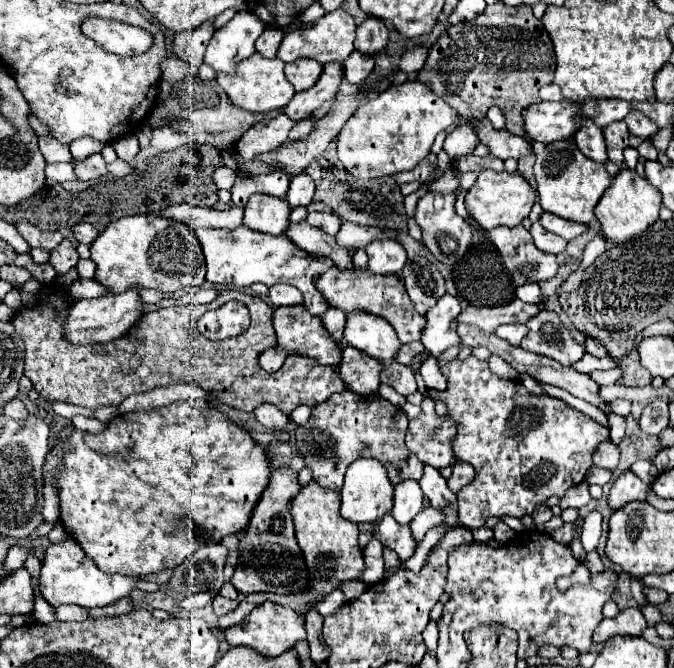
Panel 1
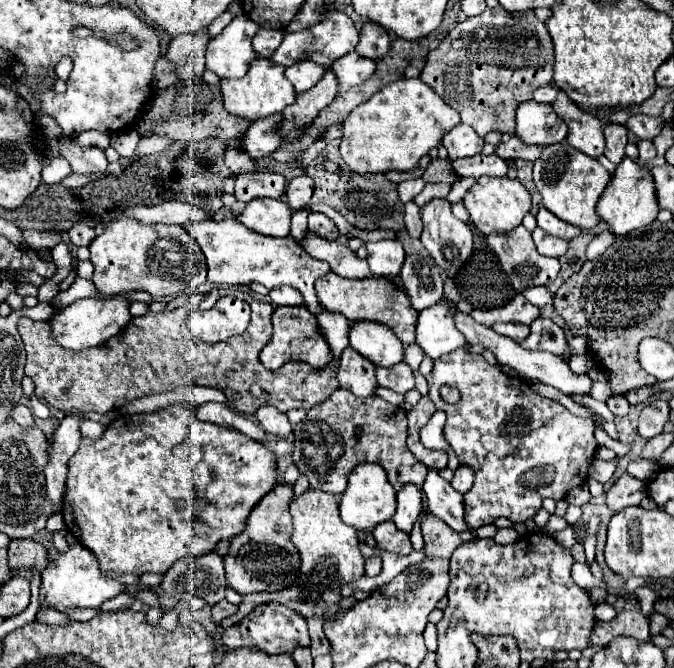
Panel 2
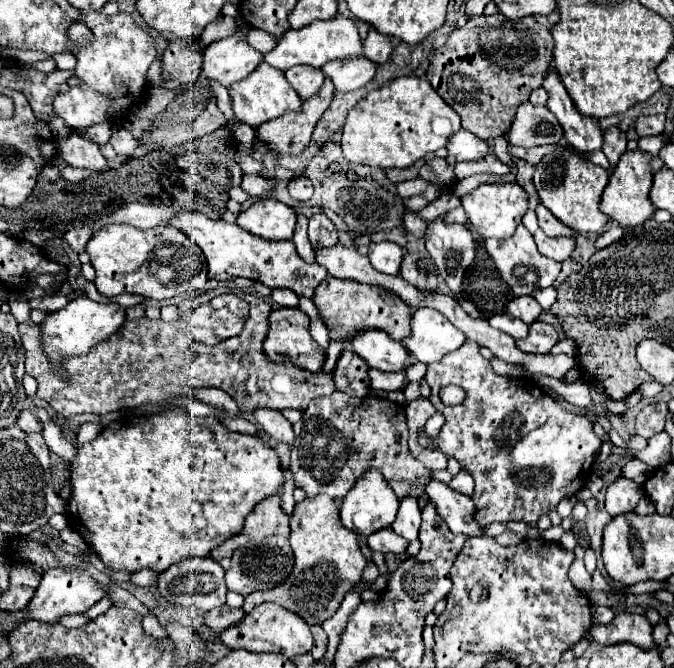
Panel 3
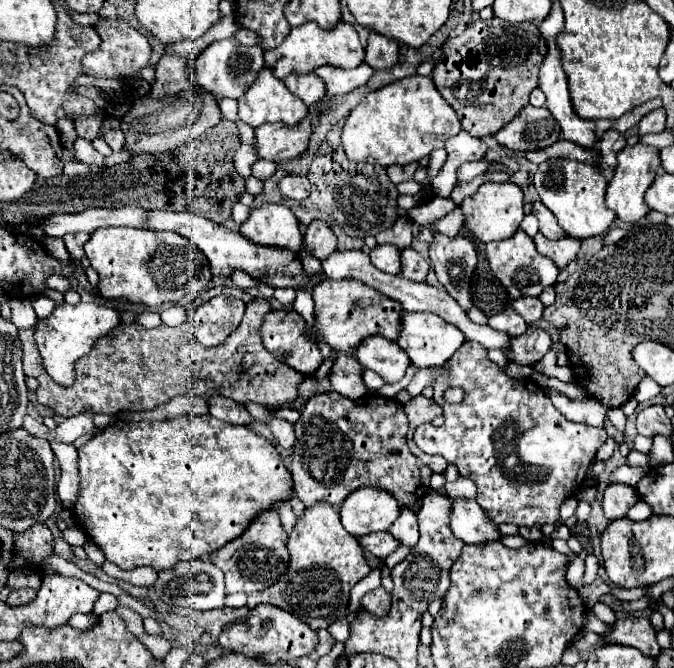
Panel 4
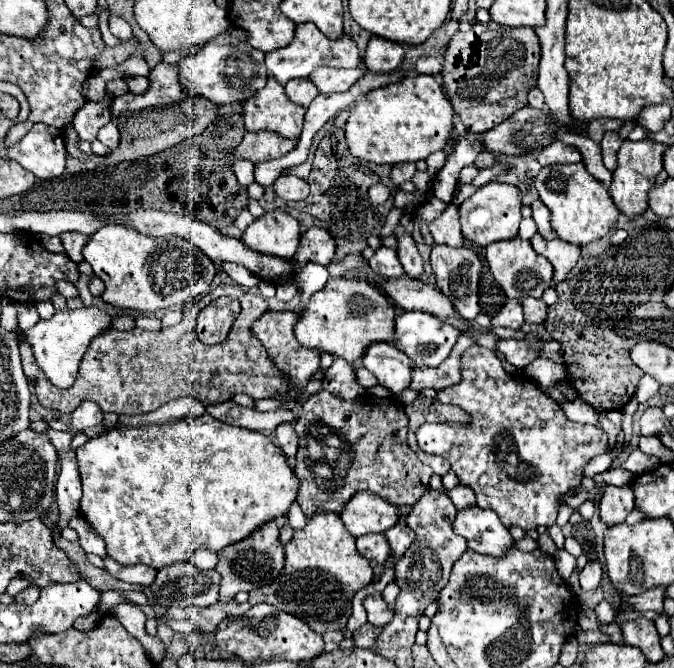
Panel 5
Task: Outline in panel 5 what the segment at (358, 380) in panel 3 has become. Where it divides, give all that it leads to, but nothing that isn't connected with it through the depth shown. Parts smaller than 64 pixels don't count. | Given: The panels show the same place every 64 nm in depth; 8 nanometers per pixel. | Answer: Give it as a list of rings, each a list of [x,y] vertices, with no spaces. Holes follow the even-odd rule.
[[[344,360],[332,362],[332,366],[324,374],[322,388],[342,400],[352,400],[364,394],[364,388],[356,382],[356,372],[350,364],[344,364]]]

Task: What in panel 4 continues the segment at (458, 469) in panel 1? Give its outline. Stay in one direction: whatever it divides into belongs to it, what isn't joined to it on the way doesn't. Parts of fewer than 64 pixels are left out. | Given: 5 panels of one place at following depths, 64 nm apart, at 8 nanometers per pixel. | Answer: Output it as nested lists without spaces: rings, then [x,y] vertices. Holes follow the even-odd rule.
[[[460,476],[456,482],[446,484],[446,494],[450,498],[476,498],[476,486]]]

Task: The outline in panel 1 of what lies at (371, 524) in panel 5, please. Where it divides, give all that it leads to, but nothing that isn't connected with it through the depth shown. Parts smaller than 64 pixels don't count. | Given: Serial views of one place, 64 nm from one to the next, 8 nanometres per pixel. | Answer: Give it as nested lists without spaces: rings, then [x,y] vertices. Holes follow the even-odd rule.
[[[356,460],[350,464],[344,486],[340,490],[342,506],[340,514],[342,518],[354,522],[354,524],[364,524],[364,522],[376,522],[380,516],[388,514],[394,506],[394,486],[390,484],[384,466],[380,466],[378,460]]]

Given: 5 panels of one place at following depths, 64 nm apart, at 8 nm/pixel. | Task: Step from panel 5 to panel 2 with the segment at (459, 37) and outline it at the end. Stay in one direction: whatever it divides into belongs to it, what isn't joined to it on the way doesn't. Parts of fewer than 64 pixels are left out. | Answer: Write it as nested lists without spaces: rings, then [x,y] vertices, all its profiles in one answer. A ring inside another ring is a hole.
[[[496,6],[492,10],[486,8],[476,18],[466,18],[464,22],[456,24],[446,38],[440,42],[436,50],[426,56],[426,66],[420,78],[460,116],[462,124],[468,124],[476,130],[478,136],[486,136],[488,132],[512,134],[516,126],[514,114],[520,102],[532,100],[532,92],[540,86],[552,82],[554,74],[554,44],[546,30],[546,26],[534,16],[534,12],[524,12],[524,16],[508,16],[504,8]]]

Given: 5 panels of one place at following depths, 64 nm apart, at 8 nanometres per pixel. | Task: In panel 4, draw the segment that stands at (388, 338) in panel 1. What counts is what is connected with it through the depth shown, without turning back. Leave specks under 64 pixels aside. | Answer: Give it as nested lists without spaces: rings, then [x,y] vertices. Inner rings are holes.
[[[372,336],[372,340],[364,340],[364,344],[356,350],[356,358],[368,370],[374,370],[384,378],[386,384],[394,384],[402,380],[410,360],[406,352],[390,340],[382,336]]]

